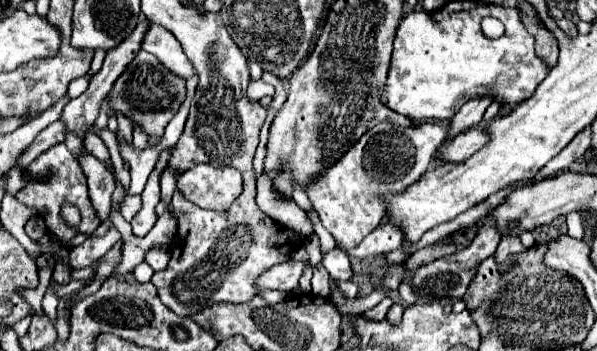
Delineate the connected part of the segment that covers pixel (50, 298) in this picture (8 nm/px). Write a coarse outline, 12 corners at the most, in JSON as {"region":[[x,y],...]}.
{"region":[[51,278],[45,292],[42,308],[53,325],[57,320],[58,297]]}

